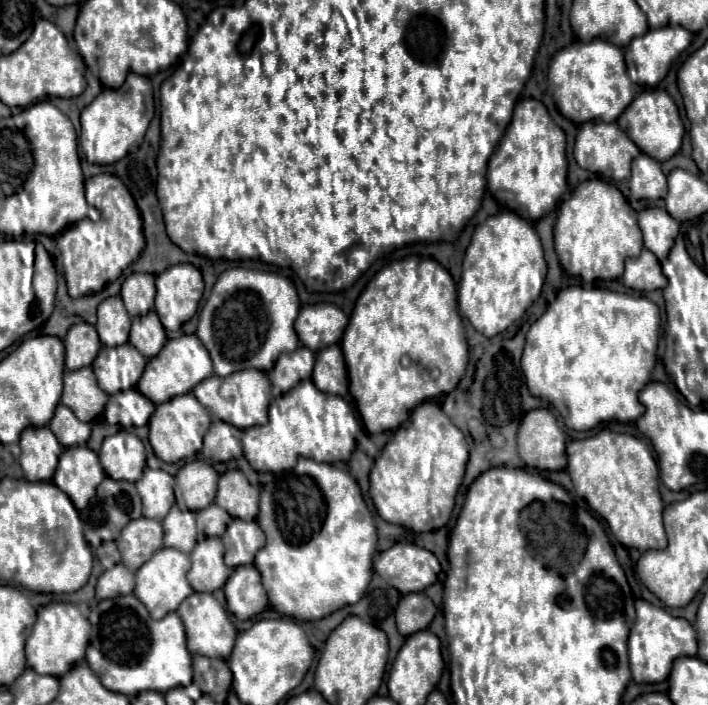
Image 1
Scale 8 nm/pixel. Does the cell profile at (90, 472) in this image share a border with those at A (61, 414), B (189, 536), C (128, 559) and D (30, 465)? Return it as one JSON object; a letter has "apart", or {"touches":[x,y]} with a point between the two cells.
{"A":{"touches":[75,446]},"B":"apart","C":"apart","D":{"touches":[57,464]}}

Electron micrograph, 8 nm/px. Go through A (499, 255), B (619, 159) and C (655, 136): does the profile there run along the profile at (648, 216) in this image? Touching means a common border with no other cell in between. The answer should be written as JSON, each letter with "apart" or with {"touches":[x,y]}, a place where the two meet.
{"A":"apart","B":"apart","C":"apart"}

